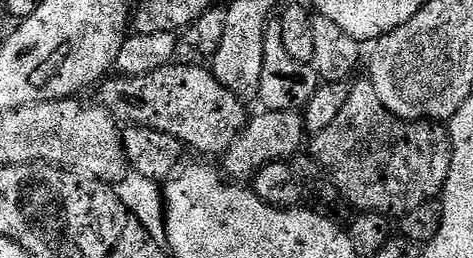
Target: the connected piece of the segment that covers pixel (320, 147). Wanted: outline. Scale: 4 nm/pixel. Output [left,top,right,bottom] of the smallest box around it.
[310,79,452,218]

